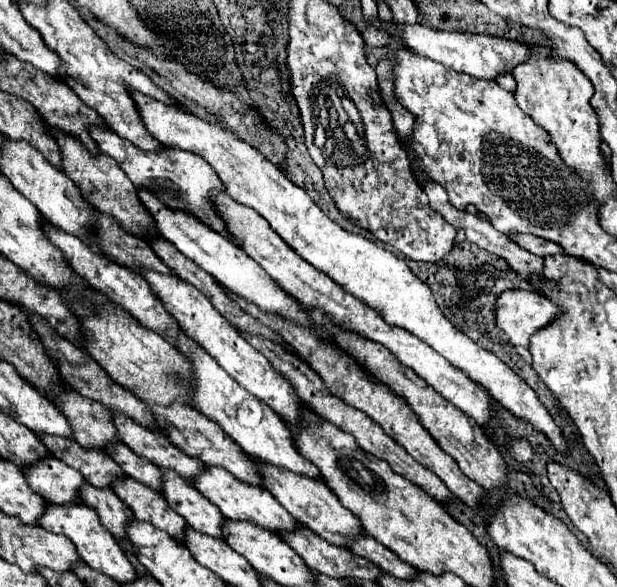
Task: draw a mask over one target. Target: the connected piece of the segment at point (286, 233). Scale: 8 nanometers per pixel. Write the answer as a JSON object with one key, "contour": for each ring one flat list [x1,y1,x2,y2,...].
{"contour":[[132,91,132,95,146,129,162,145,200,155,216,169,226,185,226,193,234,201,258,211,302,259,324,271,332,281,342,285,342,289,372,307,386,323,404,327,406,331,428,343,436,353,448,359,454,367,462,369,472,381,482,385,490,393,490,397,496,399,504,409,508,409,518,419,532,423,540,433,544,433,558,453,568,455,566,439,560,427,550,417,548,409,540,403,538,395,504,361,500,361,494,353,482,349,442,315,430,287,412,273,406,261,374,245,366,237,342,229,314,203,314,199,302,187,292,183,274,163,270,163,254,147,242,143,234,133,210,125,180,107,164,105,162,101,146,97,138,91]]}

